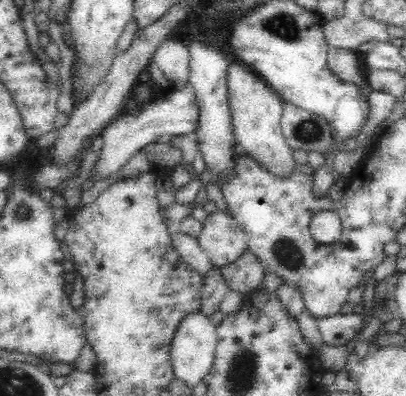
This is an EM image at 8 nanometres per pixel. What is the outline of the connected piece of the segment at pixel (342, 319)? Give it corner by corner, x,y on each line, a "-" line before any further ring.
356,310
349,314
340,314
317,318
316,325
322,335
324,344
332,346
344,346
354,342
354,338
360,336
362,330
362,313

